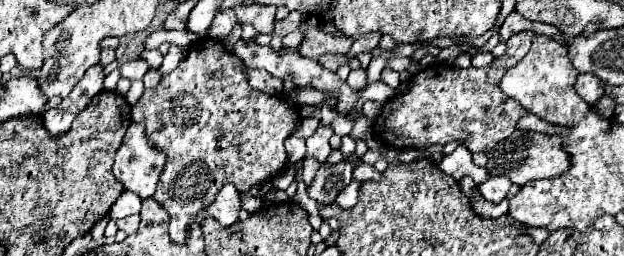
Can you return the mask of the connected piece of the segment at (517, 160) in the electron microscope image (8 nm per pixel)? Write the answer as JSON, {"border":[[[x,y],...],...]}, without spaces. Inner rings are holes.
{"border":[[[516,129],[510,137],[500,141],[496,145],[496,149],[490,149],[490,153],[486,153],[486,155],[488,155],[486,169],[490,171],[490,175],[494,175],[494,177],[504,175],[520,187],[534,179],[558,177],[560,173],[566,173],[568,165],[570,165],[568,153],[564,153],[562,139],[558,135],[550,137],[546,133],[536,133],[536,131],[518,131]]]}

